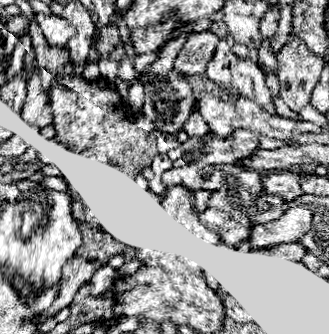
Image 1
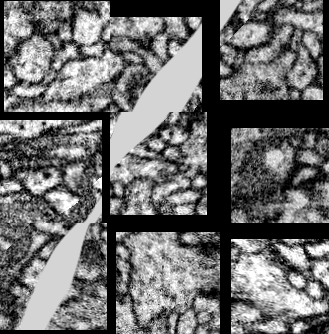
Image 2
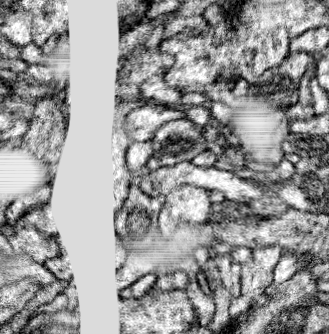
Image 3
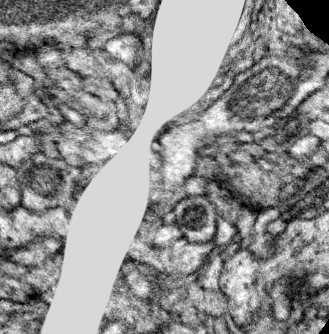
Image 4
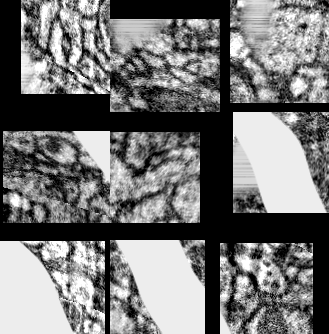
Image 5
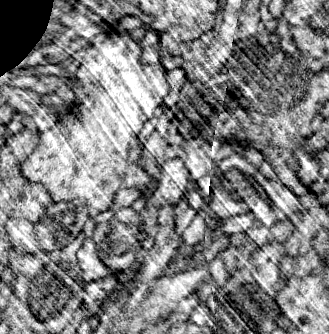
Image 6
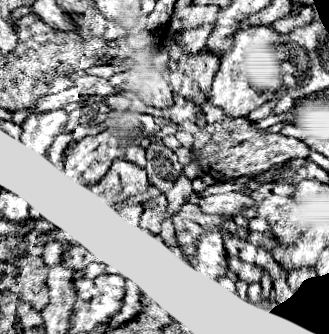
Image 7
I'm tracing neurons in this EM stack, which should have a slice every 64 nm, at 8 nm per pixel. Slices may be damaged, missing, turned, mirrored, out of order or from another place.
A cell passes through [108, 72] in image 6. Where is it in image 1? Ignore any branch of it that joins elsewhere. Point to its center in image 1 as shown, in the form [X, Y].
[170, 291]

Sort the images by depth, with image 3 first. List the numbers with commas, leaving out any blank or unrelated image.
3, 4, 5, 7, 1, 2, 6

